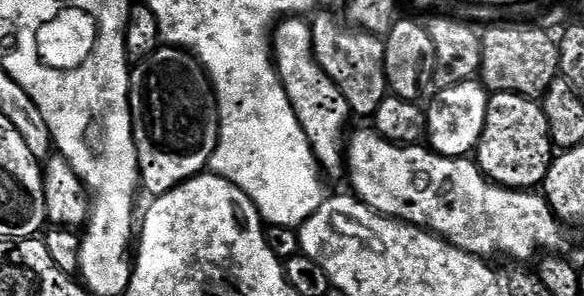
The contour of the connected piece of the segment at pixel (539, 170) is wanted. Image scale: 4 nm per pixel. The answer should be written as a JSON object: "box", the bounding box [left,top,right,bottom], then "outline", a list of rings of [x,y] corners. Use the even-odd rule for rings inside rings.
{"box":[477,92,552,189],"outline":[[[494,92],[487,100],[485,129],[477,148],[477,162],[484,175],[501,187],[535,189],[551,168],[552,158],[550,123],[542,106],[523,95]]]}

